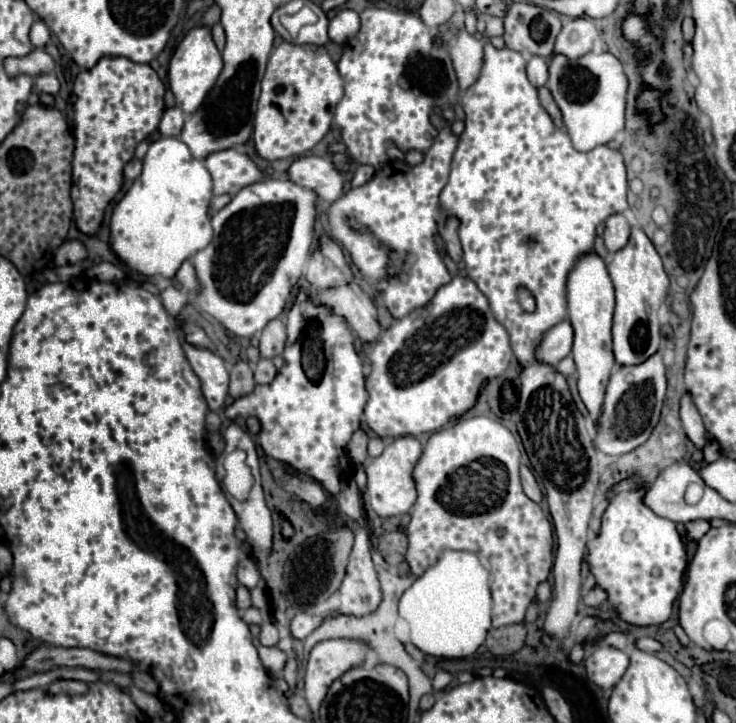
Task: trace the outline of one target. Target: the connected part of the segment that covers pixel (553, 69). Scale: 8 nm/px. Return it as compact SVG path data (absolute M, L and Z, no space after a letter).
M586 53L578 59L566 59L554 55L550 59L550 77L546 87L550 89L556 105L562 111L564 127L574 143L576 151L590 151L598 145L606 145L618 131L624 129L626 111L626 75L620 61L610 53Z

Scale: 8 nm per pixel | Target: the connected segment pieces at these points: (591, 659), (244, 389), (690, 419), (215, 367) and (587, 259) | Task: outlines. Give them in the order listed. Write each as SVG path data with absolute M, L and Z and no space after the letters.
M610 645L596 647L584 659L588 679L602 689L614 687L620 681L620 677L624 675L624 671L628 669L628 663L630 663L628 655L620 649L610 647Z
M238 361L230 371L230 397L238 399L254 389L254 373L246 361Z
M684 393L682 401L680 401L680 419L684 425L684 431L688 435L688 439L694 443L696 449L704 449L704 445L708 443L706 439L706 431L702 425L702 417L698 413L698 409L692 403L692 397L688 393Z
M184 343L182 349L190 367L200 379L202 395L208 403L208 409L210 411L222 409L228 395L228 369L226 369L224 359L212 351L198 349L188 343Z
M586 253L576 261L568 273L568 319L574 329L572 359L578 367L578 391L594 421L598 421L608 385L610 371L614 367L612 357L612 313L614 313L614 287L606 271L606 263L598 253Z

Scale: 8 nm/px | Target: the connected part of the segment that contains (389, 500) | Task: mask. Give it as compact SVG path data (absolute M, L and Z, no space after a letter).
M398 437L394 439L382 455L378 455L372 463L364 465L368 485L366 485L366 497L370 507L384 519L384 517L398 517L404 515L416 501L416 487L412 479L412 469L416 461L422 455L422 445L416 437Z

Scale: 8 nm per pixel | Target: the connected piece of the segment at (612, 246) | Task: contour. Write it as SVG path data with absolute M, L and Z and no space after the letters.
M620 213L608 217L606 227L604 227L606 249L610 253L616 253L618 249L622 249L628 243L628 237L630 237L630 225L628 225L626 217L620 215Z

